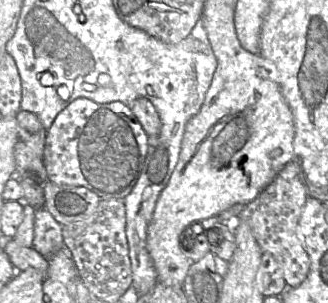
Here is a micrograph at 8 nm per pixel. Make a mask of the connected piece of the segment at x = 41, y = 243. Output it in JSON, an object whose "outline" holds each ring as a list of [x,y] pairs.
{"outline":[[[44,207],[35,211],[32,247],[48,259],[58,251],[65,249],[62,225]]]}

